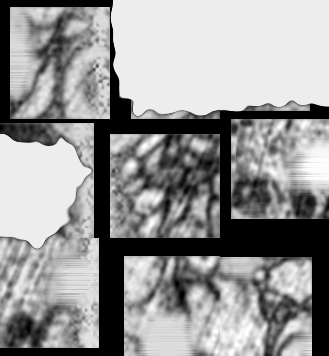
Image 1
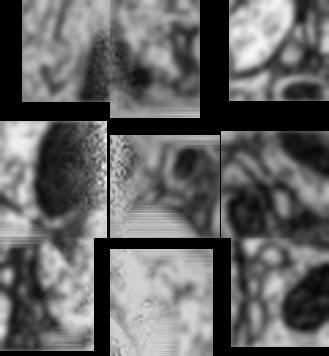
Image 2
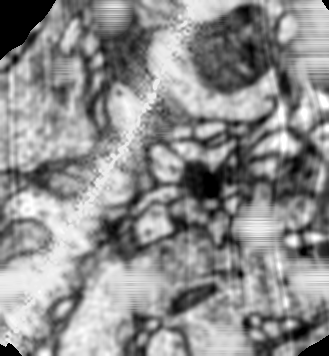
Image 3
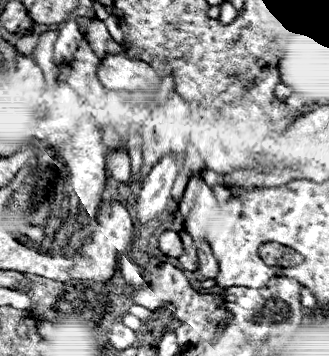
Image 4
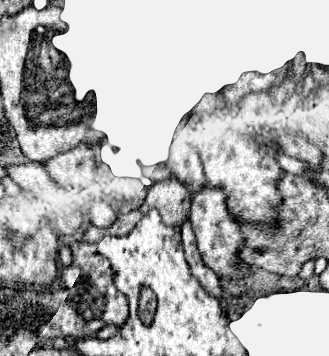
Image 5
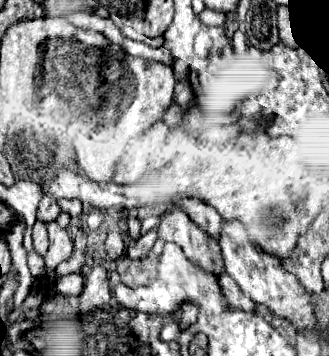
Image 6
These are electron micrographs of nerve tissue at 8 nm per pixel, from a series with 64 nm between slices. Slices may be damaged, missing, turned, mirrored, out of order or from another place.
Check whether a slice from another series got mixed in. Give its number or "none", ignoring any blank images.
2

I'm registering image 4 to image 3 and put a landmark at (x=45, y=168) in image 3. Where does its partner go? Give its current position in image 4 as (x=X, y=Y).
(x=207, y=287)

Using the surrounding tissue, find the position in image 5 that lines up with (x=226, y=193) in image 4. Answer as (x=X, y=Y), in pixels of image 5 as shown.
(x=178, y=231)

